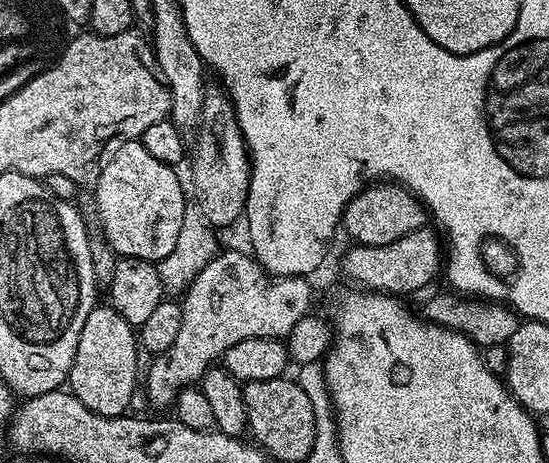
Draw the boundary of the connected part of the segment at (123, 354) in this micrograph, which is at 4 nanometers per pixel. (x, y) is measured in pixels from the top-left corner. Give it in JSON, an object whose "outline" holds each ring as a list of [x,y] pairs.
{"outline":[[[109,304],[95,305],[84,320],[80,340],[76,344],[76,356],[70,369],[68,389],[76,395],[80,404],[105,418],[120,418],[127,413],[134,389],[140,386],[140,371],[136,364],[136,352],[140,343],[135,327],[120,316]]]}

